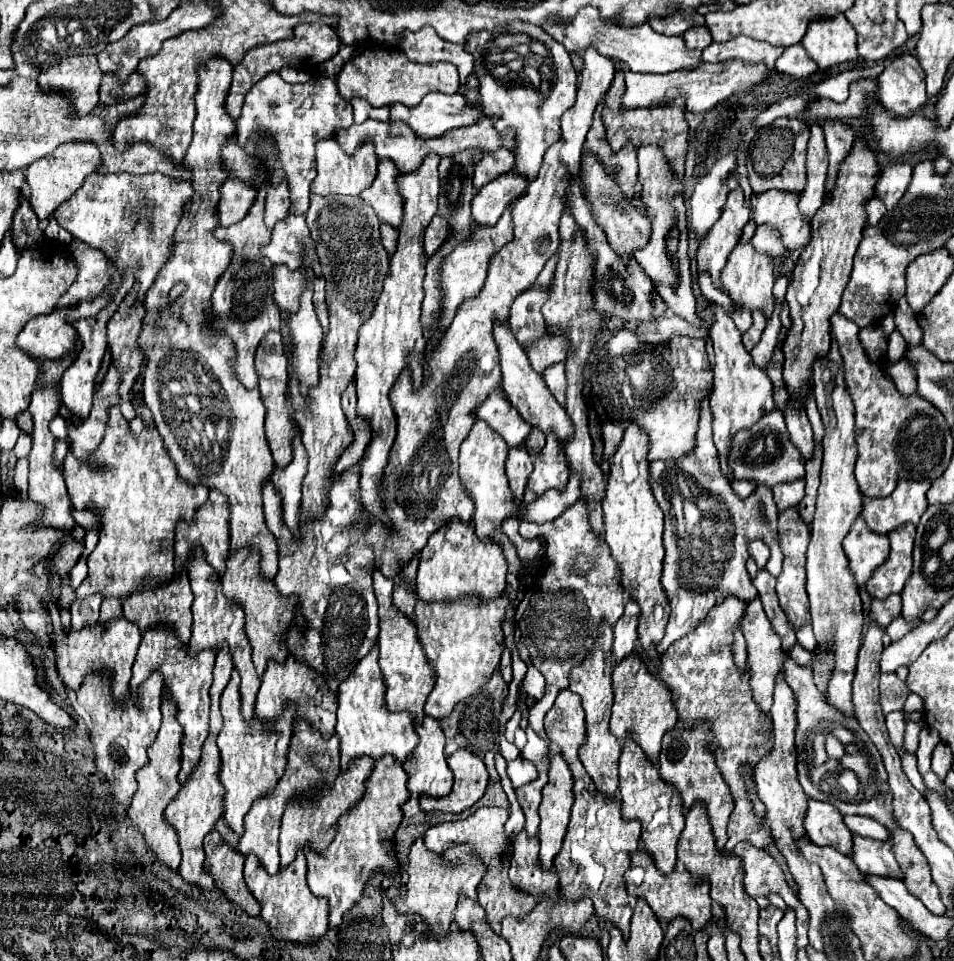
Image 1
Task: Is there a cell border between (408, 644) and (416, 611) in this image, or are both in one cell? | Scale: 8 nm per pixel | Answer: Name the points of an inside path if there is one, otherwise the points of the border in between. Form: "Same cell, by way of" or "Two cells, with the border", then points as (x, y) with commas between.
Two cells, with the border (394, 589), (392, 593), (393, 606), (401, 614), (407, 616), (415, 625), (417, 638), (420, 640), (430, 669), (434, 670), (434, 675)

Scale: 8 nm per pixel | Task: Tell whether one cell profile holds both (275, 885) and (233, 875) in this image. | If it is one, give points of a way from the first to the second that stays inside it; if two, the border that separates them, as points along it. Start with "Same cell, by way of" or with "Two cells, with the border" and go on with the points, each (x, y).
Two cells, with the border (246, 857), (244, 881), (250, 893), (254, 896), (254, 901), (257, 901), (257, 904), (261, 907), (260, 917)

